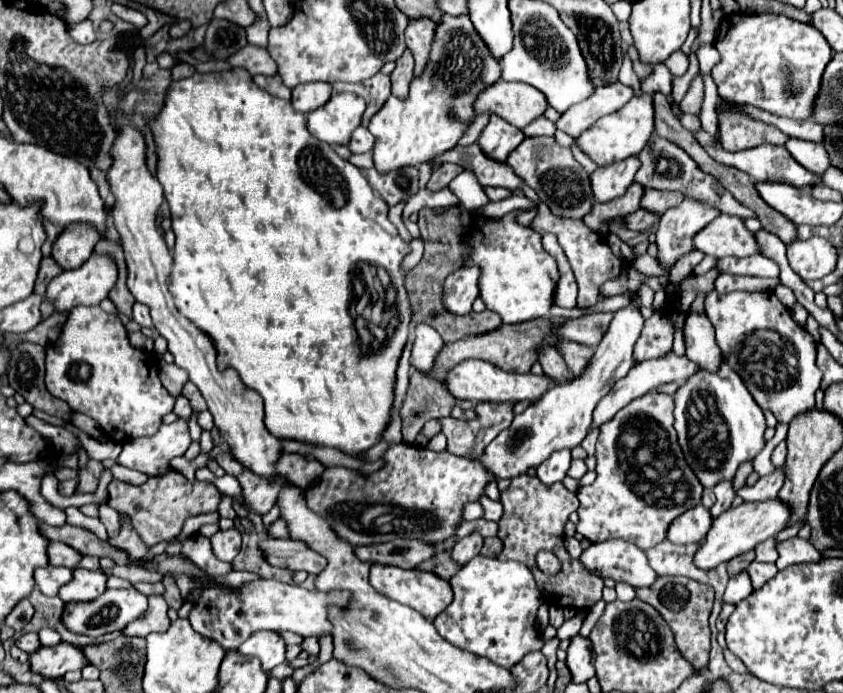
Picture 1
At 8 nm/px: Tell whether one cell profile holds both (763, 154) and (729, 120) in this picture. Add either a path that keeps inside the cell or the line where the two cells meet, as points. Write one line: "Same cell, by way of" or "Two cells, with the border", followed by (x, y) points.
Two cells, with the border (719, 140), (721, 141), (721, 146), (726, 151), (732, 153), (758, 147), (758, 145), (763, 145), (764, 143), (785, 146)

